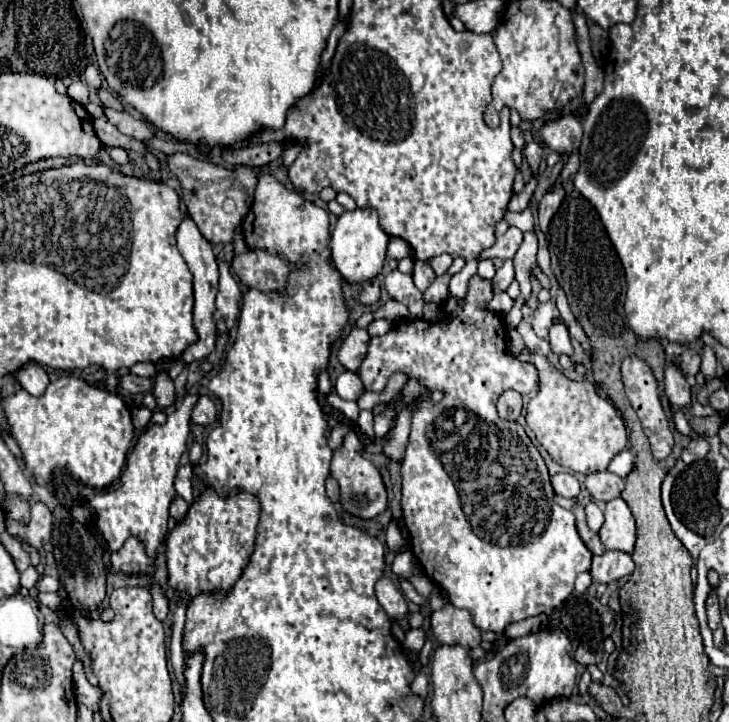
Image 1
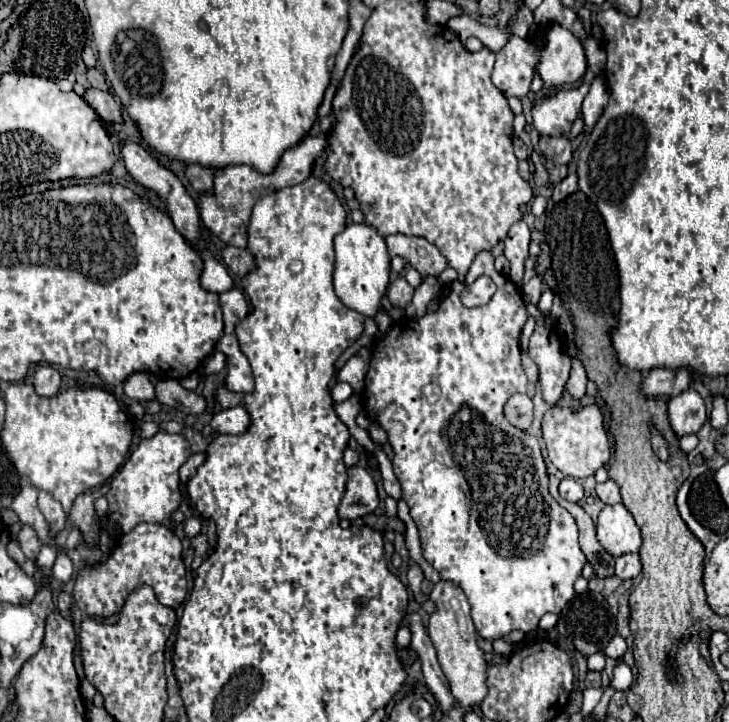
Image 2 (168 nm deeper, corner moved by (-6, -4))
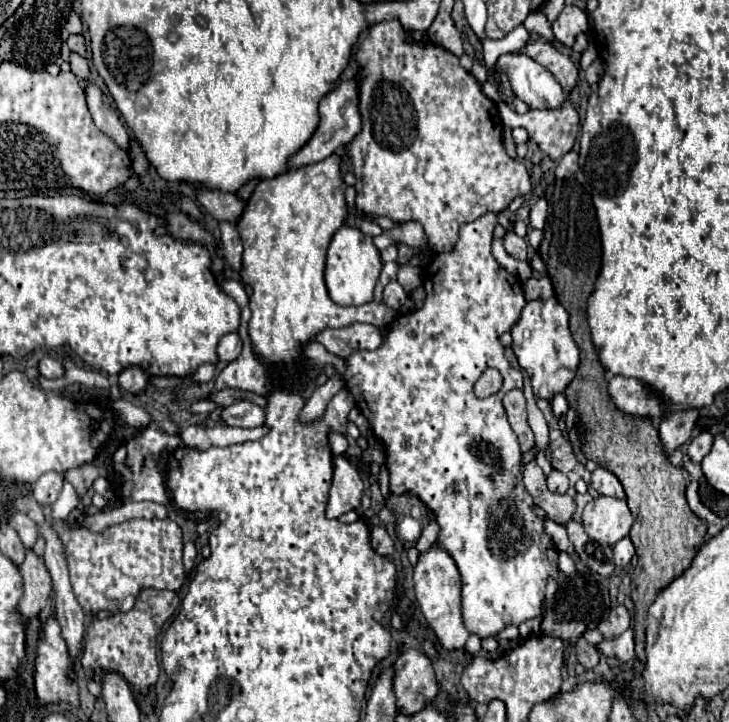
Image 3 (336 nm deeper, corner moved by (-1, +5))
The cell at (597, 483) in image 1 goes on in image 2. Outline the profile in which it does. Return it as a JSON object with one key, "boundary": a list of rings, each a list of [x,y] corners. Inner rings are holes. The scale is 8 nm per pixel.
{"boundary":[[[606,480],[606,482],[598,484],[596,486],[596,494],[598,494],[598,498],[604,504],[618,504],[618,502],[622,502],[620,500],[620,492],[618,492],[618,486],[616,486],[614,480]]]}

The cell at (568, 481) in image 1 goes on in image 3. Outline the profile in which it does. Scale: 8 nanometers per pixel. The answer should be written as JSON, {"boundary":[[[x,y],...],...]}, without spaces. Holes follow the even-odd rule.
{"boundary":[[[553,471],[547,477],[547,487],[553,493],[567,493],[567,489],[569,489],[569,477],[565,473],[561,473],[561,471]]]}

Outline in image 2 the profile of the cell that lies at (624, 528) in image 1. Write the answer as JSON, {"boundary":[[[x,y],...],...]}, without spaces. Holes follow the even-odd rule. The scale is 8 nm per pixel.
{"boundary":[[[624,504],[604,506],[598,514],[596,530],[602,548],[614,558],[640,550],[640,528],[636,526],[632,514],[626,510]]]}

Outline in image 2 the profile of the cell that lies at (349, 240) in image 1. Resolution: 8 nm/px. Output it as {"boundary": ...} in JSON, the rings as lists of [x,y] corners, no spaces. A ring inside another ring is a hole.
{"boundary":[[[350,224],[344,232],[340,232],[334,238],[334,248],[336,248],[336,264],[334,264],[336,296],[342,300],[342,304],[360,314],[376,316],[380,300],[384,298],[386,286],[390,282],[390,256],[384,238],[376,232],[374,226]]]}

